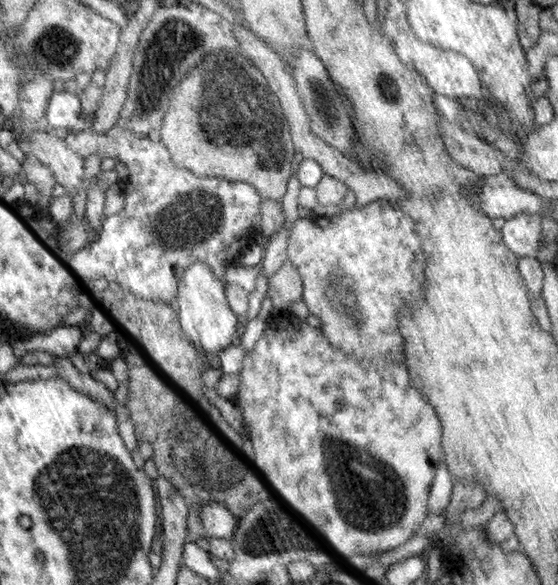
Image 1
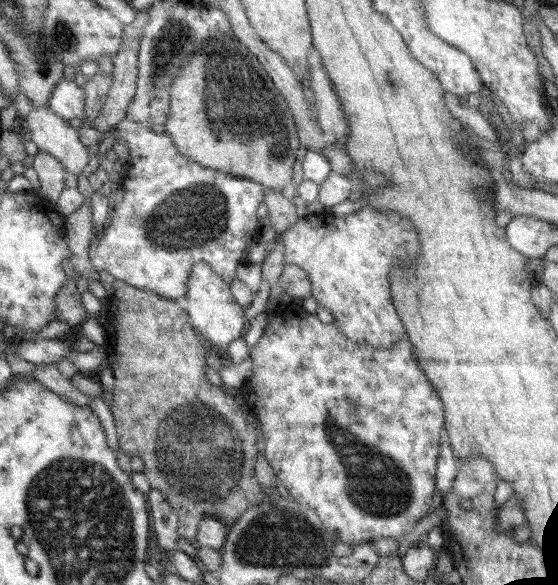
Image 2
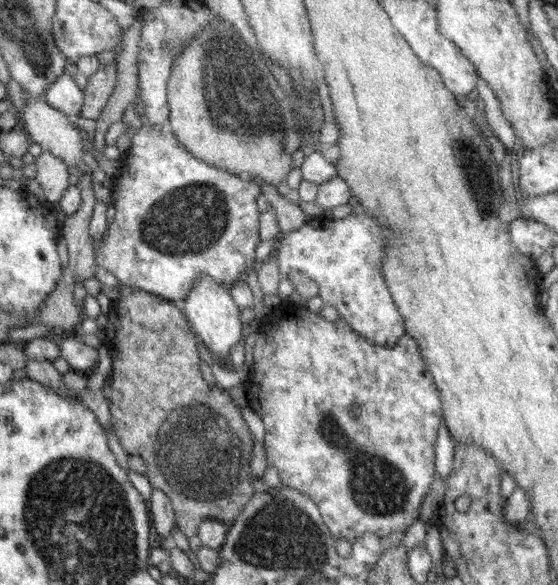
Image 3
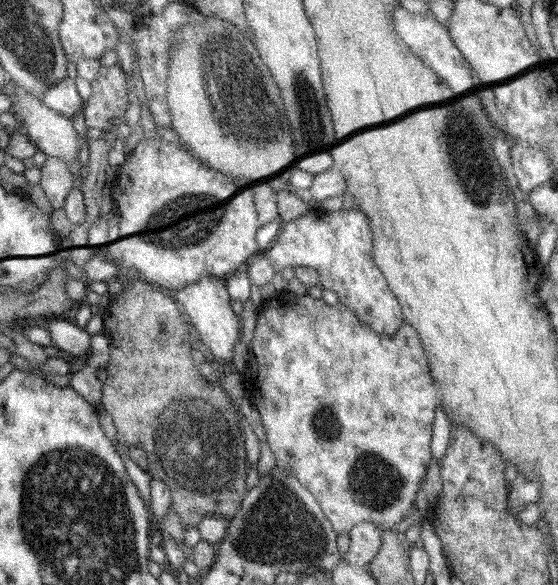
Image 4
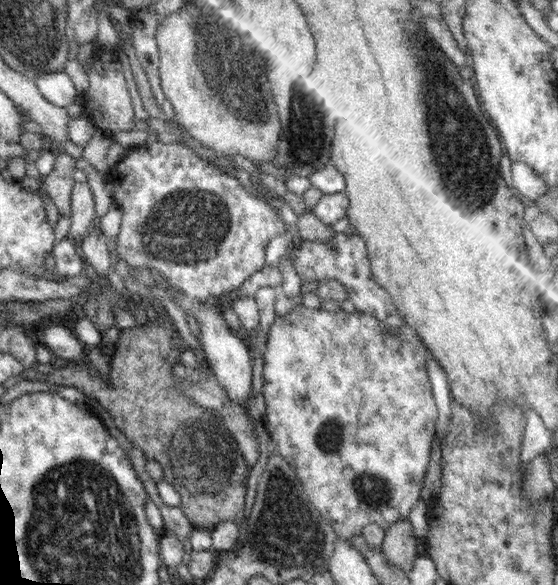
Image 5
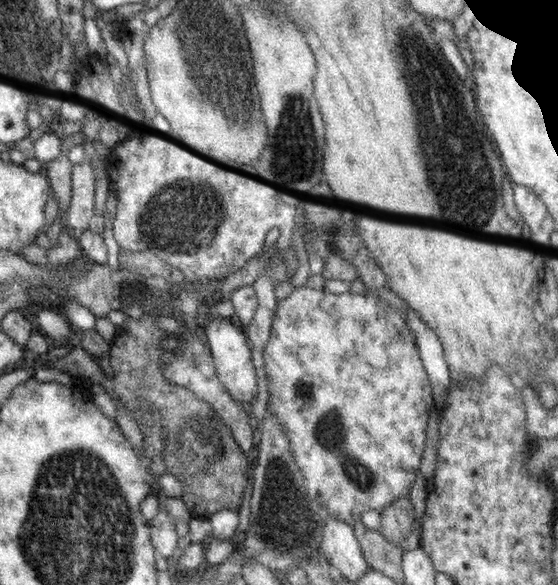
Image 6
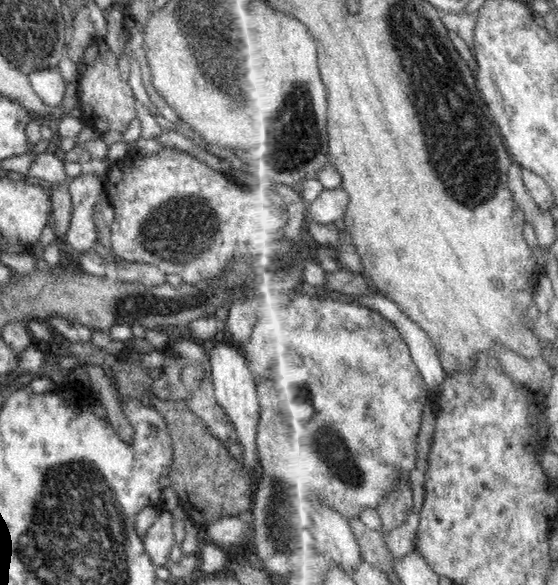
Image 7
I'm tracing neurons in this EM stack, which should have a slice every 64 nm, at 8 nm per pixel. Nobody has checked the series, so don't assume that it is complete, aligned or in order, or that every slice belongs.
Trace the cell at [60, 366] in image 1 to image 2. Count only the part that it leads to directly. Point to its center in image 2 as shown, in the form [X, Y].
[49, 376]

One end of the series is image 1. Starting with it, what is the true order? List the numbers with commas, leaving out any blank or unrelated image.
1, 2, 3, 4, 5, 6, 7

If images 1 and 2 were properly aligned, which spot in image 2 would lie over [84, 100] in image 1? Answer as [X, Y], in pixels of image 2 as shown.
[91, 92]

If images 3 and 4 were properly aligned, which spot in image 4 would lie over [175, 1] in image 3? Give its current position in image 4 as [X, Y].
[177, 8]

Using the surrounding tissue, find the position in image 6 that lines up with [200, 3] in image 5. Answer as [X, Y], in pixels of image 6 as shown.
[190, 16]

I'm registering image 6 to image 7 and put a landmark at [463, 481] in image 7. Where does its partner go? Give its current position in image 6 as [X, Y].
[466, 478]

